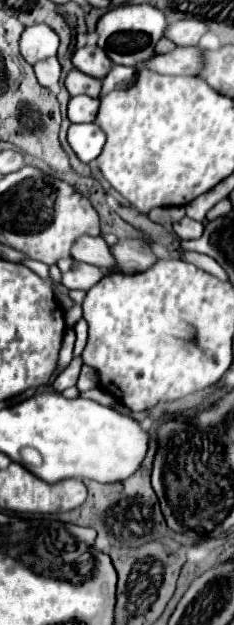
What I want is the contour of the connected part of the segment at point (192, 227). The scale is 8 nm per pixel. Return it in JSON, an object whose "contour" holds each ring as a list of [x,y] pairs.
{"contour":[[[183,217],[181,221],[177,221],[177,223],[173,225],[173,231],[175,231],[181,239],[197,239],[197,237],[201,237],[201,233],[203,233],[203,225],[201,225],[199,221],[195,221],[195,219]]]}

